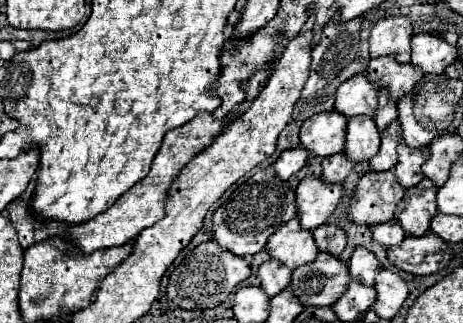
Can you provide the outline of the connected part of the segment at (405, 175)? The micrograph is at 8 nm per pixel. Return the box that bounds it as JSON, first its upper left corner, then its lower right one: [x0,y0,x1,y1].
[394,140,428,188]

